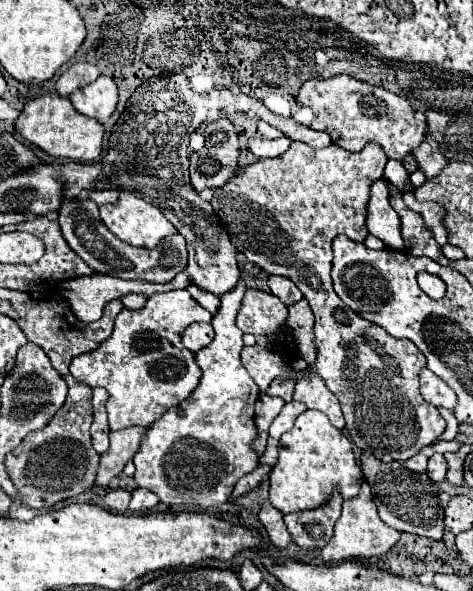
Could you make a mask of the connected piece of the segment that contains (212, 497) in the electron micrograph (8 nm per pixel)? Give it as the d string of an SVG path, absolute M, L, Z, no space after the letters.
M238 283L232 291L224 293L220 297L222 305L216 317L212 317L212 327L216 331L214 341L200 349L196 353L196 363L202 369L202 381L184 403L170 407L156 423L146 427L146 435L142 437L140 449L134 455L136 473L134 479L138 487L154 491L162 503L166 505L198 505L202 509L222 505L230 499L236 481L252 471L258 463L256 453L250 449L250 441L256 437L256 425L254 425L254 403L260 397L260 389L248 375L248 371L242 367L240 351L244 347L242 343L242 331L236 327L236 313L240 309L244 291L248 287Z

